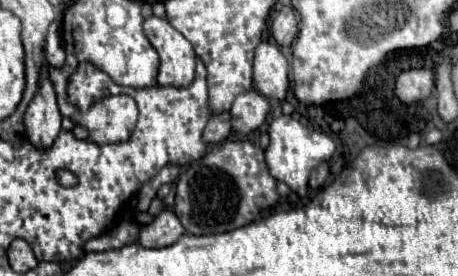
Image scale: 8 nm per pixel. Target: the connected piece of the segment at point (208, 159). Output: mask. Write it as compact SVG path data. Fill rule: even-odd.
M226 140L216 146L198 162L188 164L176 184L174 212L188 234L216 234L246 226L260 216L260 210L278 200L276 180L270 176L260 148L248 140Z

